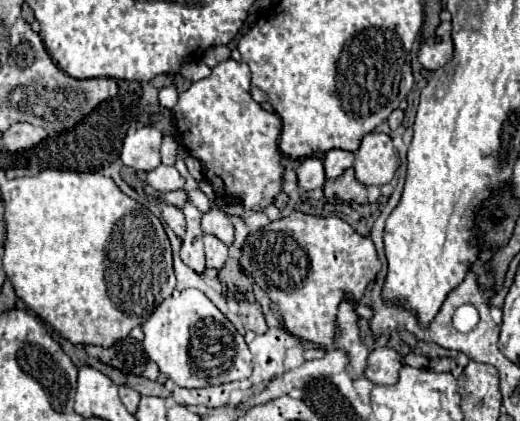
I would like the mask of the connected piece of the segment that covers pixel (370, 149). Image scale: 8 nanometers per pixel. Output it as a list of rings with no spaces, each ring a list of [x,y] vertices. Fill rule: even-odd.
[[[370,132],[364,136],[354,162],[356,180],[364,186],[382,186],[396,174],[398,158],[396,148],[388,134]]]

